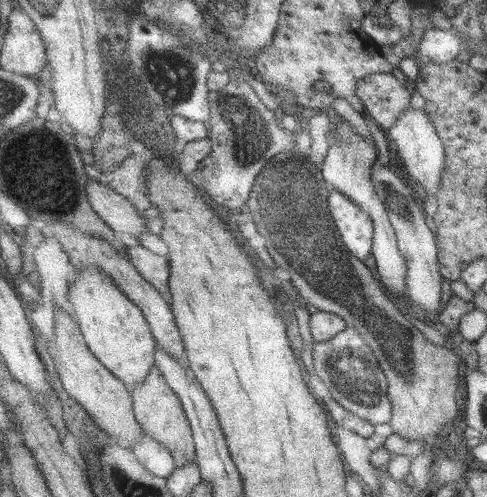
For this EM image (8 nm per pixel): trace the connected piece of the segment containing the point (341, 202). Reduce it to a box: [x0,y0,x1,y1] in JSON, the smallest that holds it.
[330,189,374,262]

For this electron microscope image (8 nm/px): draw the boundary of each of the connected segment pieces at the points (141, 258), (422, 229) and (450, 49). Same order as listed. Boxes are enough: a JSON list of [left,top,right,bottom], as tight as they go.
[[126,245,173,302],[370,160,445,320],[415,29,465,64]]

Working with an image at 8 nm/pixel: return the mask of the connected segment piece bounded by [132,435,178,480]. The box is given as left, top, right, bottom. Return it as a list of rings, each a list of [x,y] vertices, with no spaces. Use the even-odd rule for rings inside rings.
[[[143,436],[143,441],[132,447],[138,460],[153,474],[165,479],[171,478],[177,471],[175,458],[165,445],[155,438]]]

